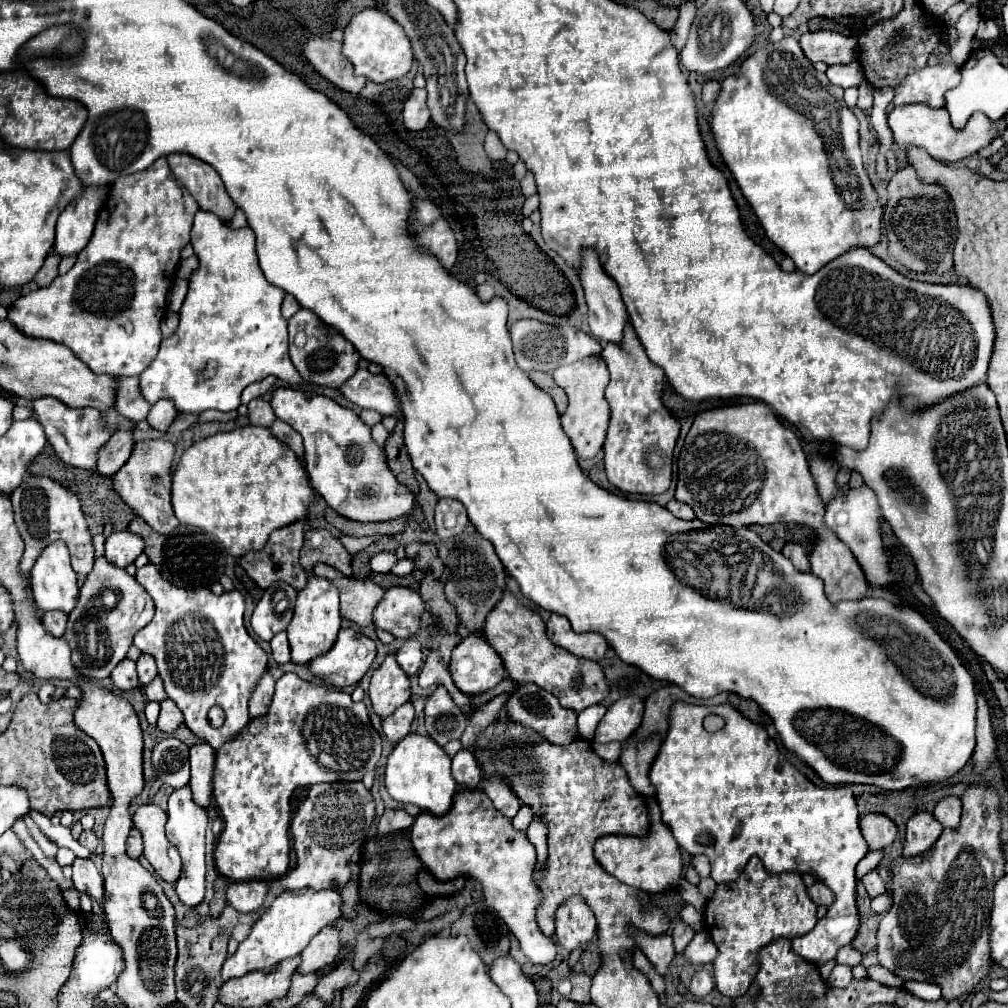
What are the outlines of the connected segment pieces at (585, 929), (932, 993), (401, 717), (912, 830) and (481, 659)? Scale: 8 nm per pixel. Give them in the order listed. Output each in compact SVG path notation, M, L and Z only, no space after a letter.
M572 896L556 912L556 938L568 952L586 952L596 932L596 918L580 896Z
M910 980L906 982L904 986L908 992L914 992L918 998L922 1000L938 1000L942 996L942 990L938 984L930 984L930 982L916 982L916 980Z
M406 702L394 714L390 714L390 716L384 718L382 728L384 728L386 738L392 744L398 744L410 732L412 720L414 720L414 706L412 706L412 702Z
M916 812L906 826L904 856L918 856L926 852L942 834L942 824L930 812Z
M480 634L466 636L452 650L448 670L458 690L470 696L486 692L506 678L500 656Z

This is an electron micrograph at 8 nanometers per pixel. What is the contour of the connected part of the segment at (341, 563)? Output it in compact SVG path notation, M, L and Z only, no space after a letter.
M310 530L300 552L300 564L306 572L312 572L314 564L324 562L340 570L344 576L352 576L352 556L328 530Z

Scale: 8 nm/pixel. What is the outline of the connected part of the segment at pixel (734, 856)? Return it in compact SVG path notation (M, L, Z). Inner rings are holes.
M686 702L672 706L668 736L652 764L650 782L656 786L662 822L670 828L680 848L692 856L704 854L710 860L712 878L716 884L736 880L746 862L752 856L758 856L768 872L812 874L834 892L834 902L828 908L828 914L818 920L814 930L792 940L792 950L800 958L820 966L828 960L834 960L840 948L852 944L860 926L856 908L856 864L868 854L868 846L860 834L860 814L850 788L844 786L826 790L814 786L784 758L776 742L768 742L764 728L746 720L730 704L696 706ZM710 712L720 714L726 720L726 726L714 734L708 734L702 726L702 720Z

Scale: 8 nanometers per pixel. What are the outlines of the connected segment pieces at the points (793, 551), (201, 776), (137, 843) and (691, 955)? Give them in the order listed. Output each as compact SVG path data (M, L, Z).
M786 544L786 546L782 548L782 554L784 554L786 558L790 558L790 560L792 560L792 564L794 564L800 572L810 570L808 554L806 554L806 550L804 550L800 544Z
M206 742L196 744L190 748L190 766L192 766L192 778L190 778L190 790L192 790L192 800L200 806L204 806L204 810L208 810L210 802L212 802L212 772L214 772L214 748Z
M132 828L130 836L128 836L128 844L126 844L126 852L130 858L140 858L142 856L142 834Z
M700 932L700 934L696 934L696 936L692 938L692 942L688 944L688 948L686 948L682 954L684 954L684 958L686 958L690 964L700 966L700 964L710 964L710 962L714 962L714 958L718 956L718 948L716 948L716 944L712 942L710 934Z

